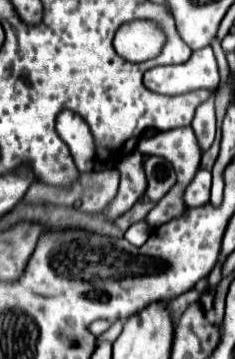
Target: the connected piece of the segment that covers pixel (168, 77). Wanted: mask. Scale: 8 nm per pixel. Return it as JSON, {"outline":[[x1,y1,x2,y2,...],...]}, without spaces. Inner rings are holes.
{"outline":[[211,48,193,52,193,56,175,66,155,66,145,72,145,86,157,94,185,94,191,90,213,90,219,84,219,68]]}

